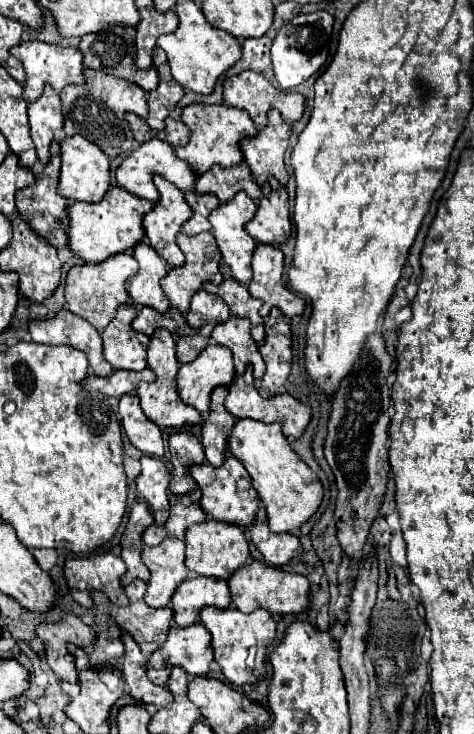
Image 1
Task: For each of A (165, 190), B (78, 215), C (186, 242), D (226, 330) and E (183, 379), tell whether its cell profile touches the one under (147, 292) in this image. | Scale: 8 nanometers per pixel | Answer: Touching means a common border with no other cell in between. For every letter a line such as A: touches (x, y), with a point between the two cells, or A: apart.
A: touches (157, 252)
B: touches (135, 244)
C: touches (163, 289)
D: apart
E: apart

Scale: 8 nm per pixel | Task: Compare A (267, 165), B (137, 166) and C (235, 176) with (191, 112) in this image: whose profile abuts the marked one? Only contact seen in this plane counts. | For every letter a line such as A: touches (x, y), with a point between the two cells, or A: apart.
A: touches (239, 144)
B: touches (185, 162)
C: touches (219, 166)

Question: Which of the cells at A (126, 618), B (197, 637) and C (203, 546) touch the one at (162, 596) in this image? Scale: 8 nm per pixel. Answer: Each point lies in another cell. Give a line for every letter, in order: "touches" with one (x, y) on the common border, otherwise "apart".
A: touches (148, 604)
B: apart
C: touches (184, 559)

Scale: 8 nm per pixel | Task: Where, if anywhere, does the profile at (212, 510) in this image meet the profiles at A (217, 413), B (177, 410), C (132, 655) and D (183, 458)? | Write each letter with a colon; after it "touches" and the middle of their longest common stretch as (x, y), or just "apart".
A: touches (216, 466)
B: apart
C: apart
D: touches (189, 475)

